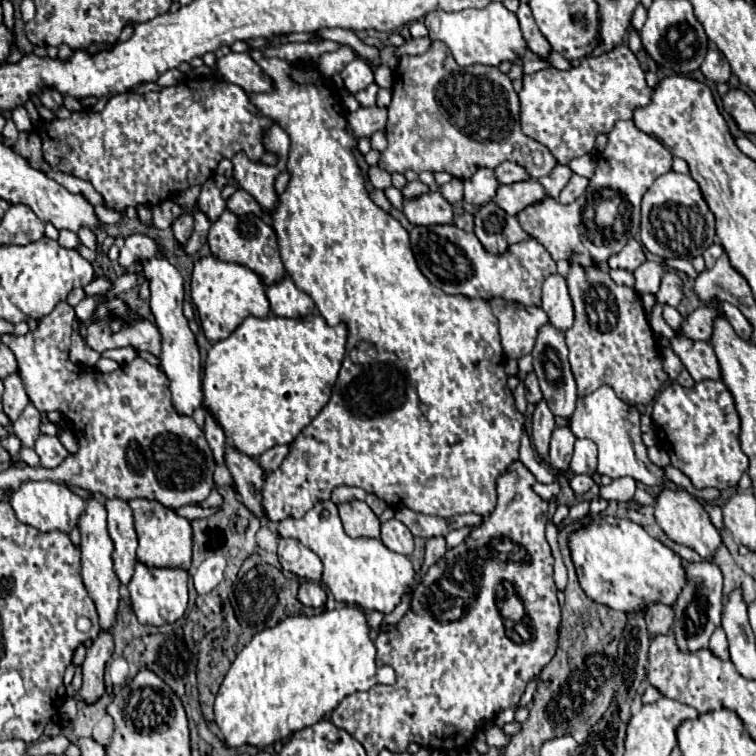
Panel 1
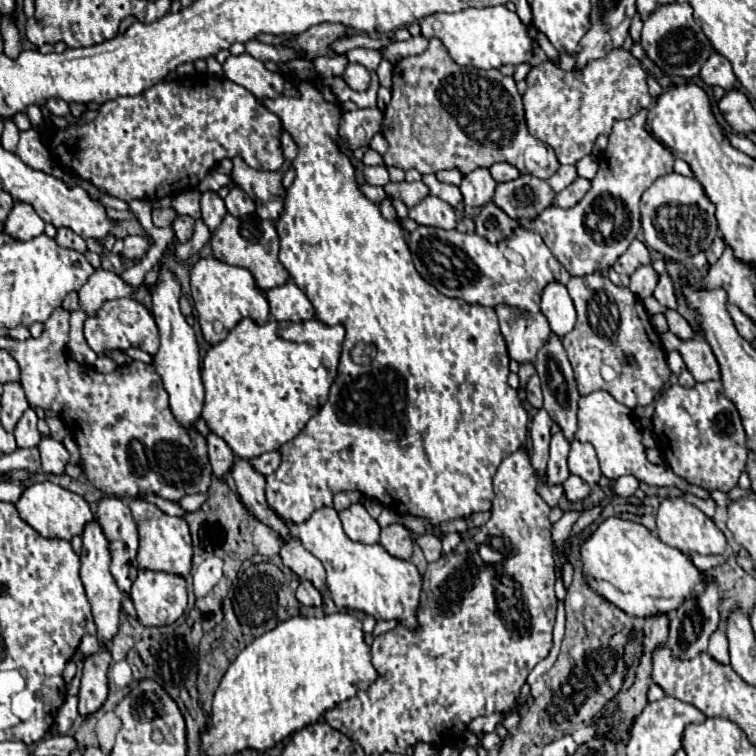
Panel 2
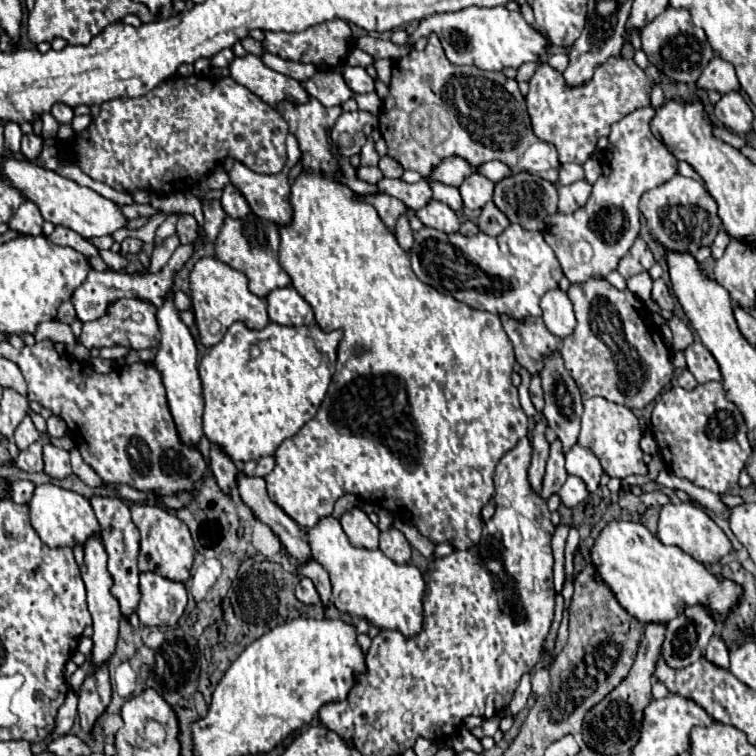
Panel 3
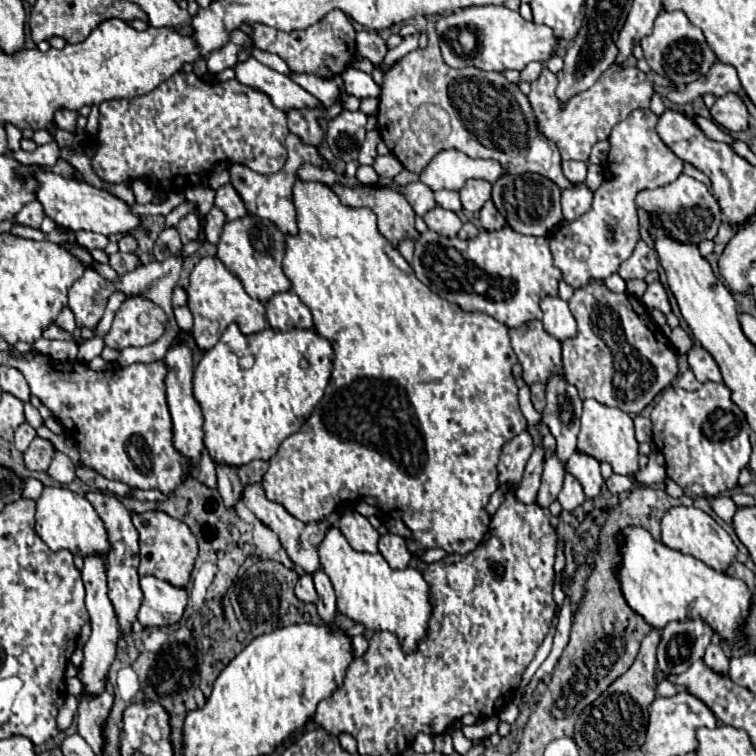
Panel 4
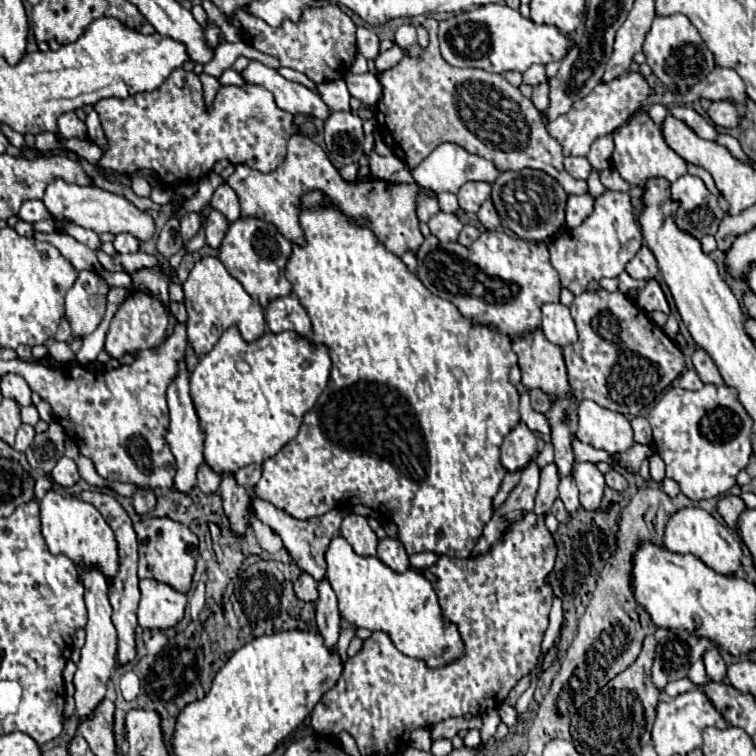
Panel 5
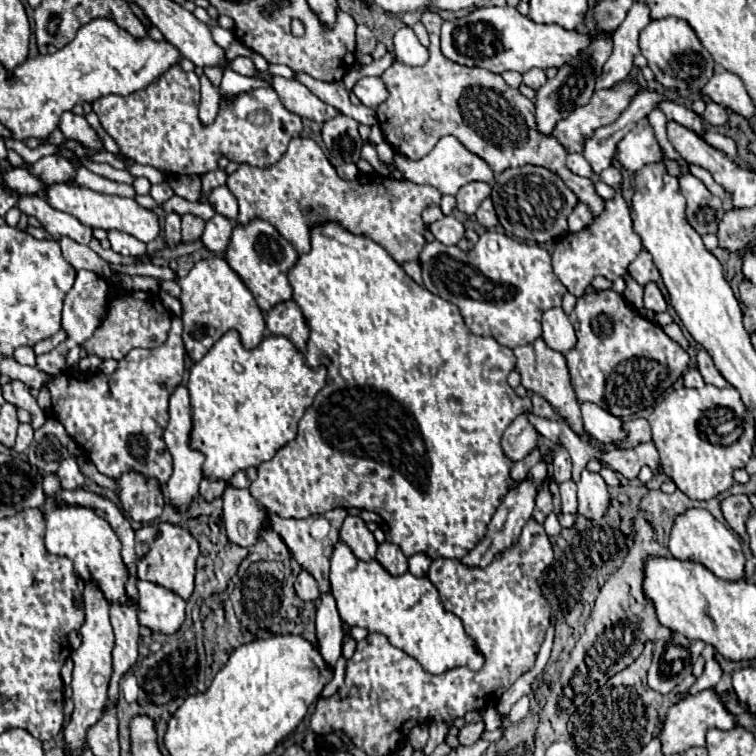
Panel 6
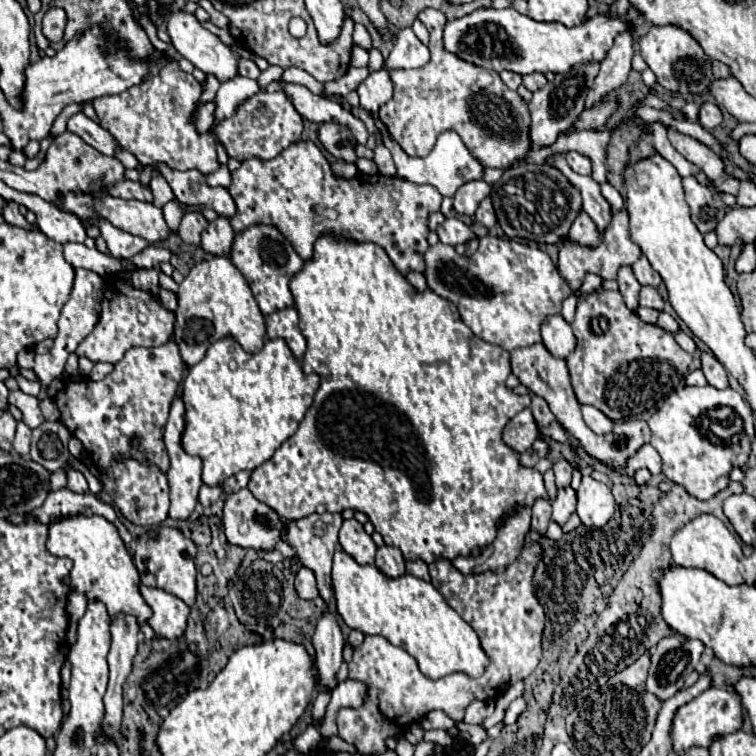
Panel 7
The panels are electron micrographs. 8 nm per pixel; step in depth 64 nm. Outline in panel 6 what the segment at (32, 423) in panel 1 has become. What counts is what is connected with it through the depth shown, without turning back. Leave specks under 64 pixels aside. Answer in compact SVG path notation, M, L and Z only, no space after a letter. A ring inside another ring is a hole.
M20 424L18 426L18 436L16 436L16 444L14 444L14 452L18 452L18 454L22 454L22 452L26 452L28 450L28 446L30 446L30 442L32 442L32 434L34 434L34 430L32 430L32 426L30 424Z

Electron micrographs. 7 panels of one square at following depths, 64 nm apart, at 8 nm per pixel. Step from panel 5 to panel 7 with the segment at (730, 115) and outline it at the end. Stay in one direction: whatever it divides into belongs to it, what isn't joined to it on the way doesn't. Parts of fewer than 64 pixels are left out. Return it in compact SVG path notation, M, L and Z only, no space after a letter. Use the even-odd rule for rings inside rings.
M704 102L700 106L700 112L698 112L698 122L704 130L714 130L716 126L722 124L722 112L716 104L710 104L710 102Z

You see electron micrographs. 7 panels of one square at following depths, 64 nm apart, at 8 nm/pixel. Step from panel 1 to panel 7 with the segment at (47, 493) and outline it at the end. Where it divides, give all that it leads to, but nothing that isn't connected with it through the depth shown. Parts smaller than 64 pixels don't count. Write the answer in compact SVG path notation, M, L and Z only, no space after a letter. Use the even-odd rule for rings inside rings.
M72 516L48 526L48 552L58 558L70 558L70 588L86 594L88 600L106 604L110 620L118 614L132 614L138 626L150 620L150 606L140 594L140 574L134 566L132 554L124 546L118 528L102 516Z

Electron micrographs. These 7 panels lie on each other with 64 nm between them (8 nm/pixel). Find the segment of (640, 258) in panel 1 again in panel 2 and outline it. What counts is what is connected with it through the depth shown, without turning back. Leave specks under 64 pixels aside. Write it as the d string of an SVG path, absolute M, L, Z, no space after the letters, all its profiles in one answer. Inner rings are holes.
M634 240L634 242L630 244L630 248L616 260L614 270L616 270L618 274L630 276L636 268L646 266L646 264L650 264L650 252L648 252L648 248L644 246L644 242Z

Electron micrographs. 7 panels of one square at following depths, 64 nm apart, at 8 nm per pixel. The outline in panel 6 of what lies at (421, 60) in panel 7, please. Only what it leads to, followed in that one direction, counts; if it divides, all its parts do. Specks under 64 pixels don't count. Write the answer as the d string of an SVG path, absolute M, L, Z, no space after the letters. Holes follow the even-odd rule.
M404 26L394 36L394 60L406 66L424 66L428 62L428 48L424 48L414 30Z

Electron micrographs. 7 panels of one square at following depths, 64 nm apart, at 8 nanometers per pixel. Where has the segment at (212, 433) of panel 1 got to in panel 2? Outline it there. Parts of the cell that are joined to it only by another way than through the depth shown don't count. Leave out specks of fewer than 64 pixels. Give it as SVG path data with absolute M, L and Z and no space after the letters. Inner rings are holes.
M208 434L208 458L212 464L214 476L220 480L230 472L230 468L234 464L232 450L226 446L226 442L222 442L222 438L218 438L214 434Z

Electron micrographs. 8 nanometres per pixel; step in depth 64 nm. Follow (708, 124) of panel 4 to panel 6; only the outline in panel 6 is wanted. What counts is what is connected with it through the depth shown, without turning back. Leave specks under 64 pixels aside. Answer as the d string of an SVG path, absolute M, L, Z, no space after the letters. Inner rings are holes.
M664 100L664 102L658 104L658 110L662 110L668 120L674 120L674 122L678 122L678 124L682 124L682 126L698 132L698 134L704 132L704 122L702 122L702 118L700 118L698 114L694 114L692 110L688 110L686 106L680 106L680 104L676 104L676 102Z

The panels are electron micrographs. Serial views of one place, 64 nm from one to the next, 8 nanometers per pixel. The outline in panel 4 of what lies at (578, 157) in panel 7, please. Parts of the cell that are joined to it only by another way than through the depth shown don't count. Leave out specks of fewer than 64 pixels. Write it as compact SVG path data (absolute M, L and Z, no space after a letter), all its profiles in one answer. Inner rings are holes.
M566 160L566 162L562 162L562 170L564 170L564 176L570 182L578 184L578 182L584 182L588 164L586 162L578 162L578 160Z

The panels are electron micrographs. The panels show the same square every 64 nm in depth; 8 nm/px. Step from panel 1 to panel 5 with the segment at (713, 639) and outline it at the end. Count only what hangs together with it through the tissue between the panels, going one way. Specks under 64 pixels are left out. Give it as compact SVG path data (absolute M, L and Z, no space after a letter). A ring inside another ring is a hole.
M716 648L710 650L710 652L706 652L704 664L706 664L706 674L708 674L708 678L712 682L722 682L724 680L724 676L726 676L726 664L720 658L720 654L718 654Z

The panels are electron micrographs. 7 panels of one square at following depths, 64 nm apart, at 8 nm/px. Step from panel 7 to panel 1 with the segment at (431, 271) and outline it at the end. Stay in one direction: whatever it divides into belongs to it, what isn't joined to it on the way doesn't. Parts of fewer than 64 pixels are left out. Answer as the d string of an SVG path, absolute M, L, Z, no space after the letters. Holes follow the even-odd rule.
M438 224L438 226L414 226L414 230L410 232L410 246L412 246L412 252L418 262L420 272L434 286L438 286L446 294L462 294L468 298L482 298L482 300L504 298L508 302L522 304L522 306L538 306L540 296L542 296L542 282L550 274L556 272L556 262L550 258L548 250L536 238L522 240L522 242L510 246L510 250L506 250L506 252L492 254L480 244L480 240L476 238L474 232L464 232L456 226L440 226Z

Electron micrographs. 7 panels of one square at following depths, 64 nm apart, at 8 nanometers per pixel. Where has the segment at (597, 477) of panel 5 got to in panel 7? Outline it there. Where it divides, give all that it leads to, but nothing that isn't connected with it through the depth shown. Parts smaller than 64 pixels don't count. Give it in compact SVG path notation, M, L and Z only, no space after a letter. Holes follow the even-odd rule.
M582 476L582 484L578 488L578 516L586 528L602 528L616 510L616 502L606 484Z

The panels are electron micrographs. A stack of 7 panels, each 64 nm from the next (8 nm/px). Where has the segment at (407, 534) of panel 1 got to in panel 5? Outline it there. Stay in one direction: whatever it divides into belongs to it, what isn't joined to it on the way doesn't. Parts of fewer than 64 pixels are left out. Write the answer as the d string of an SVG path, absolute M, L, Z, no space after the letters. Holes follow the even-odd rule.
M384 538L378 544L378 558L392 568L394 572L406 572L410 568L408 562L408 554L404 550L404 546L396 540L396 538Z

